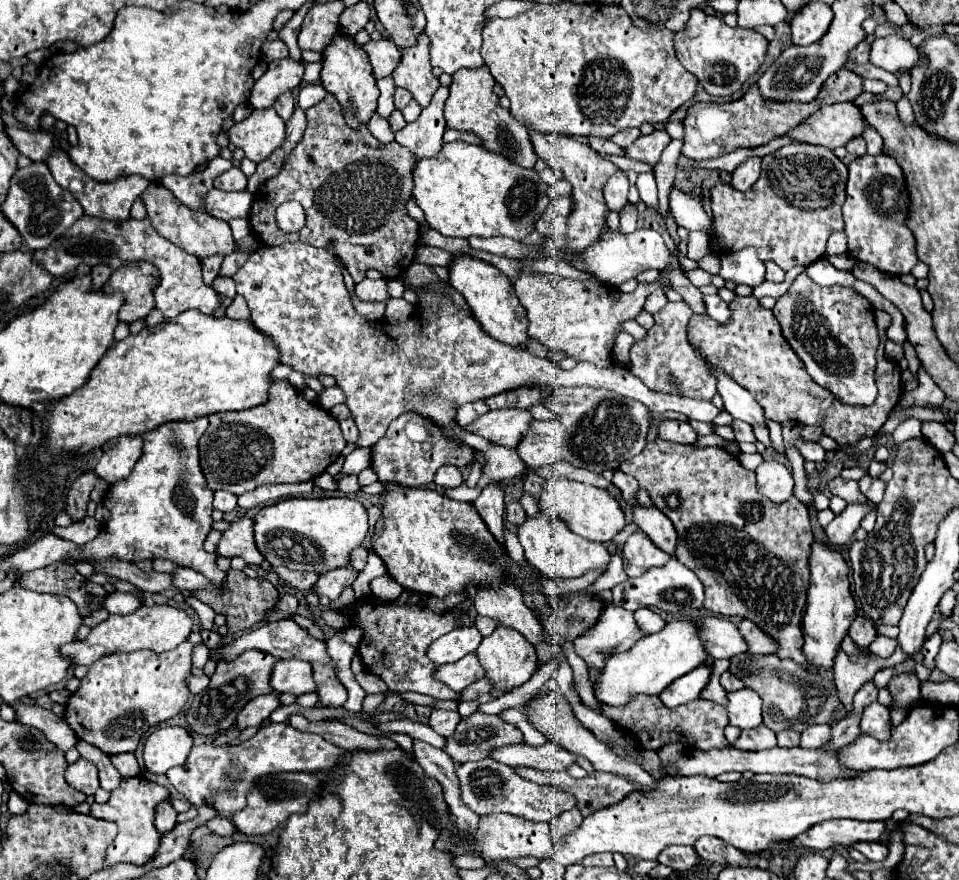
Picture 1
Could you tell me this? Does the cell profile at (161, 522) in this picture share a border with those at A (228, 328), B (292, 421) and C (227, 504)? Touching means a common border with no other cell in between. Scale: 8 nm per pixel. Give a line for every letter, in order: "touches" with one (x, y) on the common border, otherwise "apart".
A: touches (174, 421)
B: touches (198, 457)
C: touches (212, 500)

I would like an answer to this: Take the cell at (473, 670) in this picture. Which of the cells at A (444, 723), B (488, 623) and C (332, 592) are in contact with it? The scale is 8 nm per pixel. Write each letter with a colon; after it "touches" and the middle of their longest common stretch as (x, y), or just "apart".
A: apart
B: apart
C: apart

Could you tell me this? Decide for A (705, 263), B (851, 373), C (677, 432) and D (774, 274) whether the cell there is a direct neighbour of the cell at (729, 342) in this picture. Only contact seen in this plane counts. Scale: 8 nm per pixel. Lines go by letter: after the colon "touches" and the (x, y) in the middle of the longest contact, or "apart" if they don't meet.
A: apart
B: touches (818, 383)
C: apart
D: apart

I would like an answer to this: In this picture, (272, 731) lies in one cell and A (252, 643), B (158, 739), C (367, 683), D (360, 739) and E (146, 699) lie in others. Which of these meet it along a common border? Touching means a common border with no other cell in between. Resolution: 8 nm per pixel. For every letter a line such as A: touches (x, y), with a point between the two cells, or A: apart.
A: apart
B: touches (183, 763)
C: apart
D: touches (317, 734)
E: apart

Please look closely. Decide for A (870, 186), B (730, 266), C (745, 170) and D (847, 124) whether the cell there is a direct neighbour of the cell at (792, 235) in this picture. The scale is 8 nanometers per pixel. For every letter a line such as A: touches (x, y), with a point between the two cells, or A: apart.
A: touches (845, 198)
B: touches (745, 247)
C: touches (752, 184)
D: touches (817, 145)

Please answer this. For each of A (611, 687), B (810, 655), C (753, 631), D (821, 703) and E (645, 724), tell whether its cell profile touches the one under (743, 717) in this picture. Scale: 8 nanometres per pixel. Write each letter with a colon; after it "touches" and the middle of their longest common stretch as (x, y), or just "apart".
A: apart
B: apart
C: apart
D: touches (759, 698)
E: touches (727, 715)

